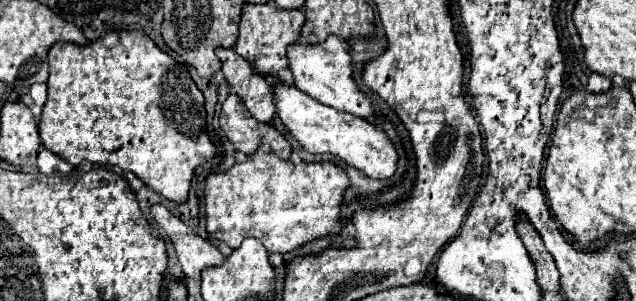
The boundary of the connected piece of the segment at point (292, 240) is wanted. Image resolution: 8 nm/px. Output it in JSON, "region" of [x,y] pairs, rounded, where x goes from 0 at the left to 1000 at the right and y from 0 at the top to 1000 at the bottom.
{"region":[[[409,488],[409,495],[406,495],[399,515],[393,515],[384,542],[371,542],[358,575],[352,575],[352,581],[327,581],[324,621],[321,621],[321,641],[324,641],[324,761],[327,761],[327,774],[330,774],[333,787],[340,787],[343,801],[352,801],[352,807],[362,814],[365,827],[374,827],[377,807],[381,807],[387,787],[399,787],[399,794],[409,794],[409,801],[412,801],[412,814],[418,821],[421,841],[440,841],[440,847],[447,847],[447,841],[456,841],[456,834],[462,834],[462,827],[469,827],[469,821],[475,821],[475,814],[481,814],[481,807],[487,807],[487,801],[506,794],[506,787],[513,787],[513,781],[531,781],[531,774],[538,767],[535,681],[538,681],[538,661],[541,661],[541,641],[544,641],[547,621],[550,621],[550,595],[547,595],[547,581],[544,581],[544,568],[541,568],[538,555],[519,542],[519,535],[513,535],[513,542],[472,542],[472,548],[462,548],[459,535],[447,535],[447,528],[440,528],[437,515],[421,508],[421,502],[415,502],[415,488]]]}

